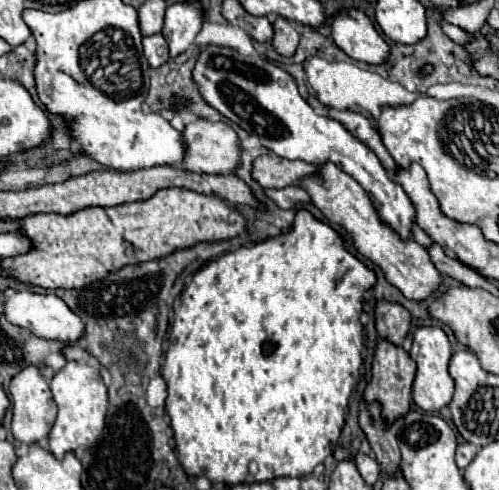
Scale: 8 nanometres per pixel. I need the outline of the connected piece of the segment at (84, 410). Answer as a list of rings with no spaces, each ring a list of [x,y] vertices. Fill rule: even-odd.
[[[67,361],[59,371],[55,371],[51,379],[51,391],[59,411],[49,431],[49,451],[61,459],[67,451],[75,451],[81,445],[91,445],[97,441],[99,433],[105,427],[107,387],[95,367],[77,361]]]

